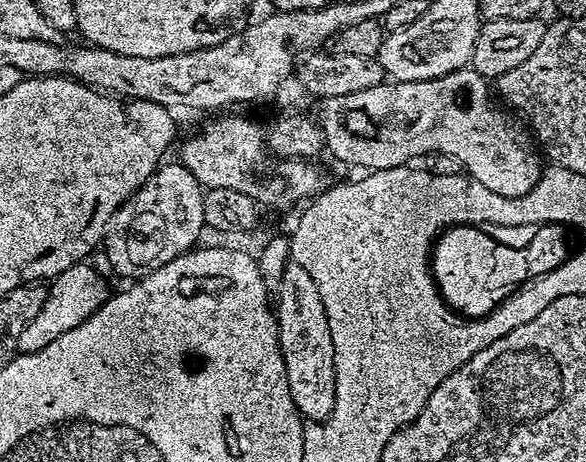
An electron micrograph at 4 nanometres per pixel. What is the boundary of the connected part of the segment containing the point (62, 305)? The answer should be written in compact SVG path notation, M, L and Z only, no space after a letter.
M80 261L72 268L60 272L57 278L49 283L50 290L48 286L40 312L36 312L36 316L16 339L16 346L19 346L17 348L19 351L29 352L37 350L39 346L52 344L52 340L56 340L56 336L64 336L64 332L76 328L103 306L108 297L106 282L92 267L86 265L90 264Z

